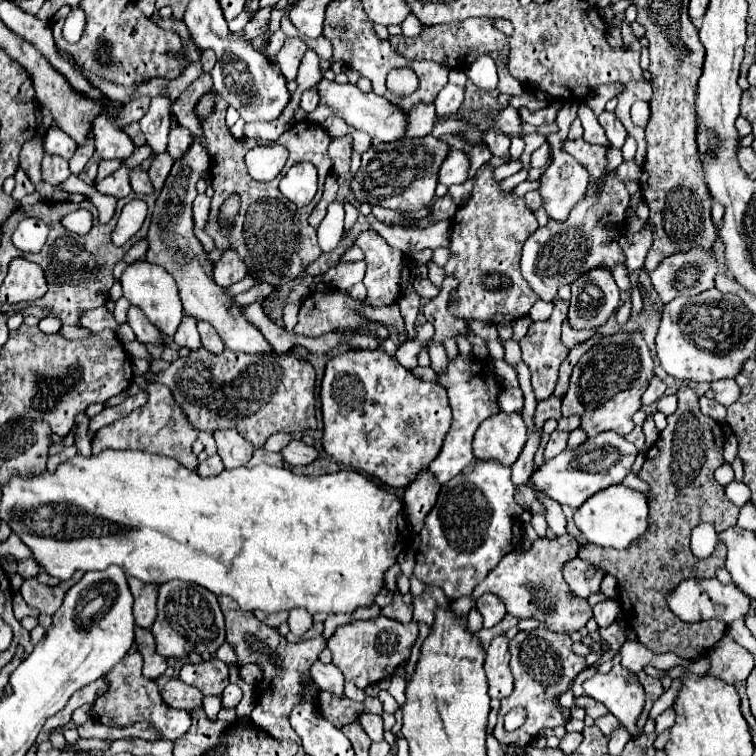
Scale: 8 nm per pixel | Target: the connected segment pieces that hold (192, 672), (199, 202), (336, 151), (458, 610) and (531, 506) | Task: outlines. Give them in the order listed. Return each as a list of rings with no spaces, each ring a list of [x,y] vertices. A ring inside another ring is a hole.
[[[217,658],[199,664],[187,662],[181,666],[179,678],[185,684],[197,686],[205,696],[221,696],[221,692],[229,684],[229,668]]]
[[[198,194],[193,202],[193,220],[196,228],[205,228],[207,218],[209,218],[209,208],[211,208],[211,200],[205,194]]]
[[[349,134],[341,136],[341,138],[333,138],[329,144],[329,156],[333,158],[333,170],[337,174],[345,174],[349,172],[349,162],[351,162],[351,142],[353,138]]]
[[[469,596],[469,598],[459,598],[457,602],[453,602],[453,604],[451,604],[451,610],[453,610],[455,614],[459,614],[459,616],[467,616],[473,606],[475,606],[475,600]]]
[[[517,486],[515,488],[515,500],[519,502],[519,506],[523,506],[523,510],[529,510],[531,514],[545,514],[543,504],[535,498],[535,494],[529,486]]]

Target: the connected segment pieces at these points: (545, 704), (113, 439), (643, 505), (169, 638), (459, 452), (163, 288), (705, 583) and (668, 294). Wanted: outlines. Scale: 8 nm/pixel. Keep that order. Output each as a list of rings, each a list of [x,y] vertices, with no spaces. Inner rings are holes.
[[[535,628],[529,632],[519,632],[515,638],[511,638],[511,672],[515,678],[515,690],[511,696],[501,700],[501,710],[497,716],[497,726],[493,730],[493,736],[505,744],[505,746],[527,746],[531,744],[541,730],[555,728],[567,722],[563,712],[557,708],[557,700],[563,692],[573,688],[573,682],[579,672],[587,668],[587,662],[583,656],[575,654],[571,648],[573,640],[567,634],[555,634],[547,628]],[[525,706],[527,708],[527,722],[515,730],[505,732],[503,730],[503,716],[515,708]]]
[[[149,384],[149,400],[145,406],[133,410],[129,416],[123,420],[117,420],[99,432],[93,434],[93,454],[99,454],[103,448],[115,448],[115,450],[143,450],[143,452],[153,452],[153,454],[163,454],[171,456],[183,466],[195,470],[197,468],[197,454],[193,454],[191,446],[197,440],[197,430],[189,426],[189,420],[185,414],[181,414],[181,408],[177,406],[171,390],[161,384]]]
[[[623,484],[609,486],[597,492],[589,502],[583,502],[581,508],[575,510],[575,526],[583,532],[587,542],[605,546],[605,548],[627,548],[633,540],[637,540],[647,530],[647,498],[645,494],[631,490]]]
[[[171,580],[159,586],[157,618],[151,626],[151,634],[155,636],[157,652],[165,658],[183,658],[191,650],[199,654],[201,652],[213,654],[225,640],[225,624],[217,596],[209,594],[209,590],[197,584],[187,584],[181,580]]]
[[[461,354],[453,360],[447,362],[445,372],[437,372],[437,384],[441,384],[449,396],[449,406],[453,410],[453,422],[451,428],[447,432],[447,438],[443,442],[443,448],[439,452],[439,456],[431,462],[433,468],[433,476],[437,478],[439,484],[449,482],[453,476],[457,476],[465,466],[469,466],[473,462],[473,434],[479,428],[479,424],[497,414],[499,408],[499,382],[495,378],[495,372],[491,368],[491,364],[487,364],[485,360],[479,358],[463,358]]]
[[[145,260],[141,262],[135,262],[131,266],[125,268],[125,272],[121,274],[121,286],[123,286],[123,296],[139,306],[143,310],[143,314],[169,338],[175,336],[175,330],[177,326],[181,324],[181,318],[183,318],[183,306],[181,306],[181,300],[179,300],[179,294],[177,294],[177,286],[175,286],[175,280],[171,274],[167,274],[167,270],[163,270],[161,266],[155,266],[155,264],[149,264]]]
[[[687,578],[681,580],[677,584],[677,588],[673,588],[667,594],[667,606],[669,610],[683,622],[701,622],[701,620],[709,620],[709,618],[719,618],[725,624],[731,624],[733,620],[743,618],[749,612],[749,596],[741,594],[741,590],[737,590],[737,586],[731,584],[721,584],[717,578],[711,580],[697,580],[697,578]]]
[[[695,248],[665,258],[649,276],[655,292],[667,304],[677,296],[693,296],[713,288],[721,268],[715,254]]]

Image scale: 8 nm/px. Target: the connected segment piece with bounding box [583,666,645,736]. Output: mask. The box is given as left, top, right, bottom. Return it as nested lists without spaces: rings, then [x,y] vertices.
[[[613,666],[607,674],[597,672],[593,678],[585,680],[583,690],[589,698],[601,702],[631,736],[639,736],[635,722],[643,710],[645,692],[633,672]]]

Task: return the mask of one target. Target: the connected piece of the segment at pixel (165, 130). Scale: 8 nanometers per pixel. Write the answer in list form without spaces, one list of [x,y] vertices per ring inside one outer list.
[[[157,96],[151,100],[149,112],[139,120],[141,130],[147,138],[147,144],[155,154],[167,152],[167,134],[169,134],[169,110],[171,102],[165,96]]]

